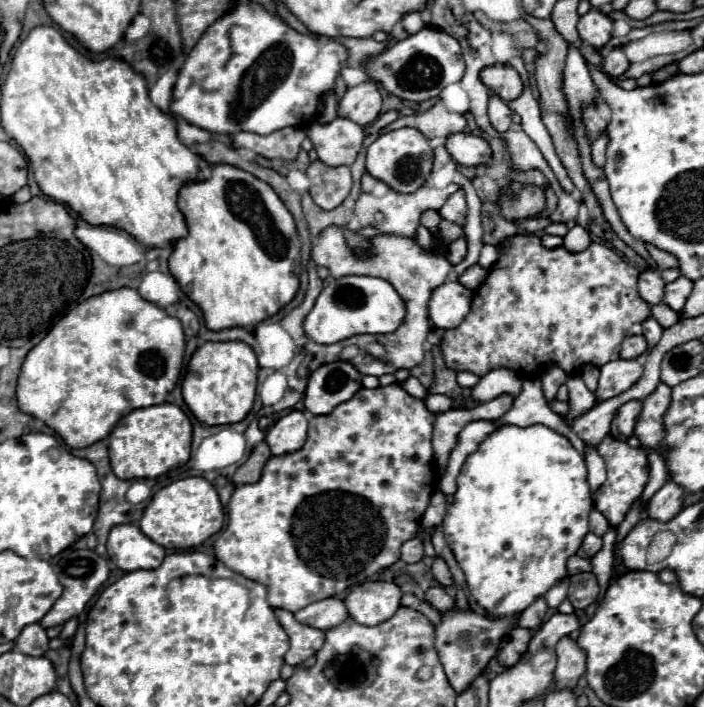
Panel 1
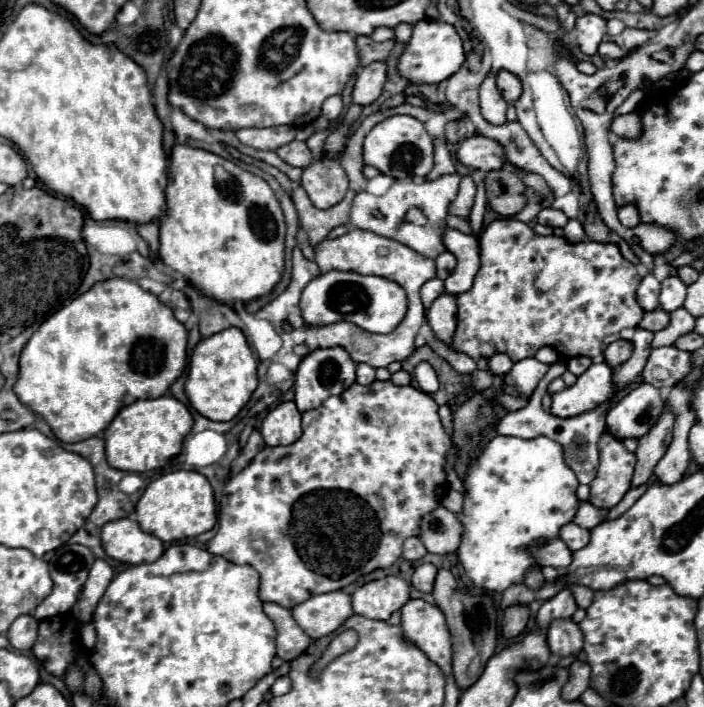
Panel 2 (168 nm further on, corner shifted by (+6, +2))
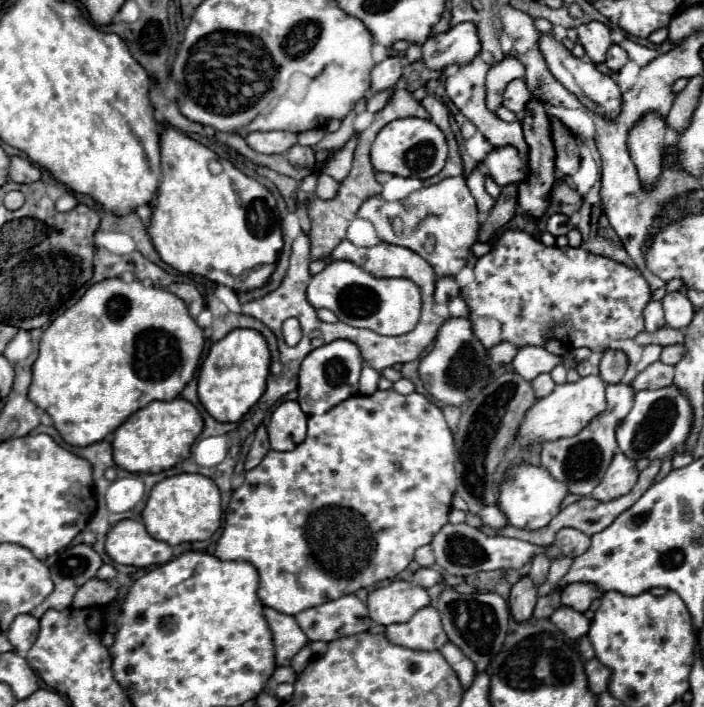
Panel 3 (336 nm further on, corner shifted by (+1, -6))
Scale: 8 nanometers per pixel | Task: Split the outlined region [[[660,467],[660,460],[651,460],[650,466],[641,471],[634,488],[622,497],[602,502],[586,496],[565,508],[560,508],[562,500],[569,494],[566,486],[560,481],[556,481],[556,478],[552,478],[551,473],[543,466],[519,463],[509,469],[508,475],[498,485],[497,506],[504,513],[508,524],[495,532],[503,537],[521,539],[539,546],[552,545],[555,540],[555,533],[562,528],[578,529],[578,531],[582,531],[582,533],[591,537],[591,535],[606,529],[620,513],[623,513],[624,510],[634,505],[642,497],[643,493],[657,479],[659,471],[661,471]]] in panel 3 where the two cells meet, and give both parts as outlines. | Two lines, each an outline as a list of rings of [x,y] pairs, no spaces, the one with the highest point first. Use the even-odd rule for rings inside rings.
[[[651,460],[650,466],[641,471],[638,482],[636,485],[634,485],[634,488],[631,489],[630,492],[626,493],[626,495],[617,497],[616,499],[612,499],[612,501],[607,502],[598,501],[597,499],[593,499],[590,496],[582,497],[579,501],[575,501],[571,505],[567,505],[565,508],[561,508],[560,513],[555,515],[555,517],[553,517],[553,519],[551,519],[548,525],[546,525],[544,528],[529,530],[516,528],[512,525],[506,524],[504,528],[498,529],[495,532],[496,534],[503,537],[521,539],[522,541],[529,541],[530,543],[539,546],[552,545],[555,540],[555,533],[557,533],[557,531],[562,528],[578,529],[578,531],[582,531],[582,533],[588,535],[588,537],[591,537],[591,535],[606,529],[608,525],[614,522],[614,519],[616,519],[620,513],[623,513],[624,510],[631,507],[631,505],[634,505],[634,503],[636,503],[636,501],[642,497],[643,493],[645,493],[645,491],[647,491],[647,489],[649,489],[650,486],[653,485],[653,482],[655,482],[657,479],[659,471],[661,471],[660,467],[660,460]]]
[[[519,463],[509,469],[503,482],[499,483],[497,506],[509,525],[529,530],[541,529],[560,513],[560,504],[568,494],[566,486],[552,478],[551,473],[543,466]]]

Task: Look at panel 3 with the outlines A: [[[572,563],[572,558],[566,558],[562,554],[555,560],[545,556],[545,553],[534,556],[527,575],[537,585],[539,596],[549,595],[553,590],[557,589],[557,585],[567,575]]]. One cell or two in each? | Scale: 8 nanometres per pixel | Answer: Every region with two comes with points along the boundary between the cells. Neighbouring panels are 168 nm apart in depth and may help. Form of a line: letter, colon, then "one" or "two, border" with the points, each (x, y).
A: two, border (552, 560), (545, 579), (537, 586)

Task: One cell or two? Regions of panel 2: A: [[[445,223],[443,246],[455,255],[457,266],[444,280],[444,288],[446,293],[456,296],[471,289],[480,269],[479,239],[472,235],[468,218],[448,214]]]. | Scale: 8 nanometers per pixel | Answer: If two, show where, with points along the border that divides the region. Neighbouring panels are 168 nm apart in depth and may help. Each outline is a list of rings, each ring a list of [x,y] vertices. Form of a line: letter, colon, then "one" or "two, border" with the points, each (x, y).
A: two, border (446, 228), (456, 228), (471, 234)

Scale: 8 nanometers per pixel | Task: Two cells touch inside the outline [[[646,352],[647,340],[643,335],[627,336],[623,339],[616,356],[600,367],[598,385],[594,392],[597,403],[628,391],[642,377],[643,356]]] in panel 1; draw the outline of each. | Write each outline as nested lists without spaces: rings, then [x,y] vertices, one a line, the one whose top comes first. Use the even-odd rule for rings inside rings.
[[[643,335],[627,336],[623,339],[616,357],[620,359],[638,359],[643,358],[648,352],[647,340]]]
[[[615,356],[600,367],[598,385],[594,392],[597,403],[628,391],[642,377],[643,365],[643,358],[627,360]]]

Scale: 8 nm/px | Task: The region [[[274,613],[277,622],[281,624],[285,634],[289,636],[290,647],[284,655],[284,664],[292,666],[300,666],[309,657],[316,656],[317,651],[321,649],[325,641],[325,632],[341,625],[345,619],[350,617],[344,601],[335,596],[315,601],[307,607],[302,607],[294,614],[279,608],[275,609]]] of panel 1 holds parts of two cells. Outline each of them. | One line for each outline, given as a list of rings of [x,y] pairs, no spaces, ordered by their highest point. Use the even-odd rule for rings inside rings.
[[[333,596],[302,607],[294,613],[294,617],[303,625],[327,632],[341,625],[350,615],[344,601]]]
[[[275,609],[275,618],[289,636],[290,647],[284,655],[284,664],[300,666],[306,659],[316,656],[325,641],[325,632],[297,622],[294,614],[285,609]]]

